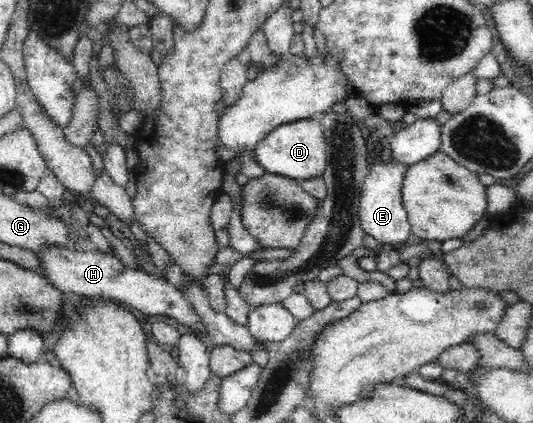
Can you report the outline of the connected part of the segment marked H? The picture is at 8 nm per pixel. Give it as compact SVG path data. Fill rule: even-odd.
M42 245L36 253L40 260L40 274L46 282L52 284L63 293L77 293L85 297L103 297L118 304L130 305L148 317L170 317L180 325L188 327L195 333L206 335L206 324L200 315L192 308L192 304L180 293L180 289L170 285L165 278L150 275L142 267L127 267L119 258L105 254L97 249L58 247L57 245Z

